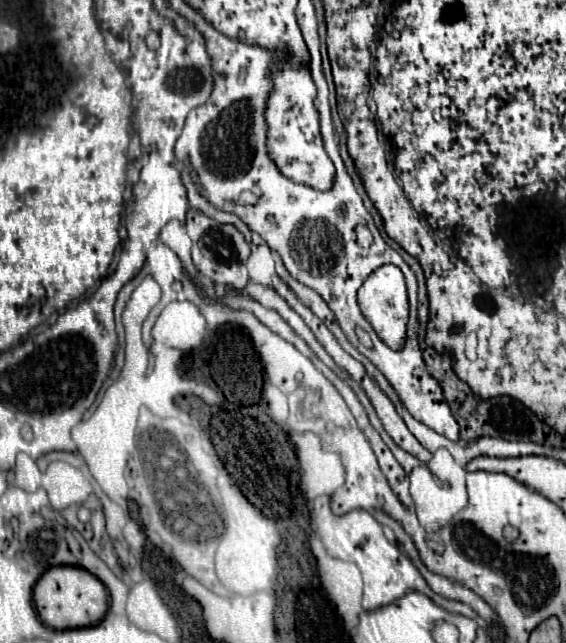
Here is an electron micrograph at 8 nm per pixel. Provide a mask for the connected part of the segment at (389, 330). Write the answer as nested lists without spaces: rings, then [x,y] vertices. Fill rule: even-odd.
[[[384,264],[376,268],[376,272],[372,272],[372,276],[368,276],[368,280],[364,280],[362,288],[358,290],[358,306],[386,346],[390,346],[392,350],[404,348],[406,322],[408,322],[408,294],[404,274],[398,266]]]

